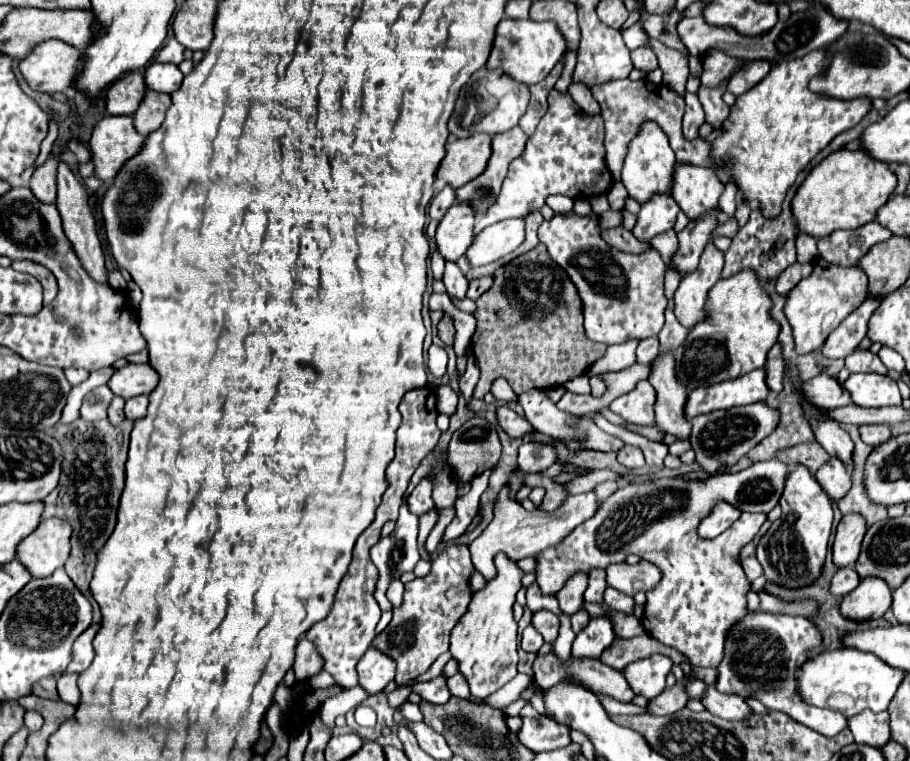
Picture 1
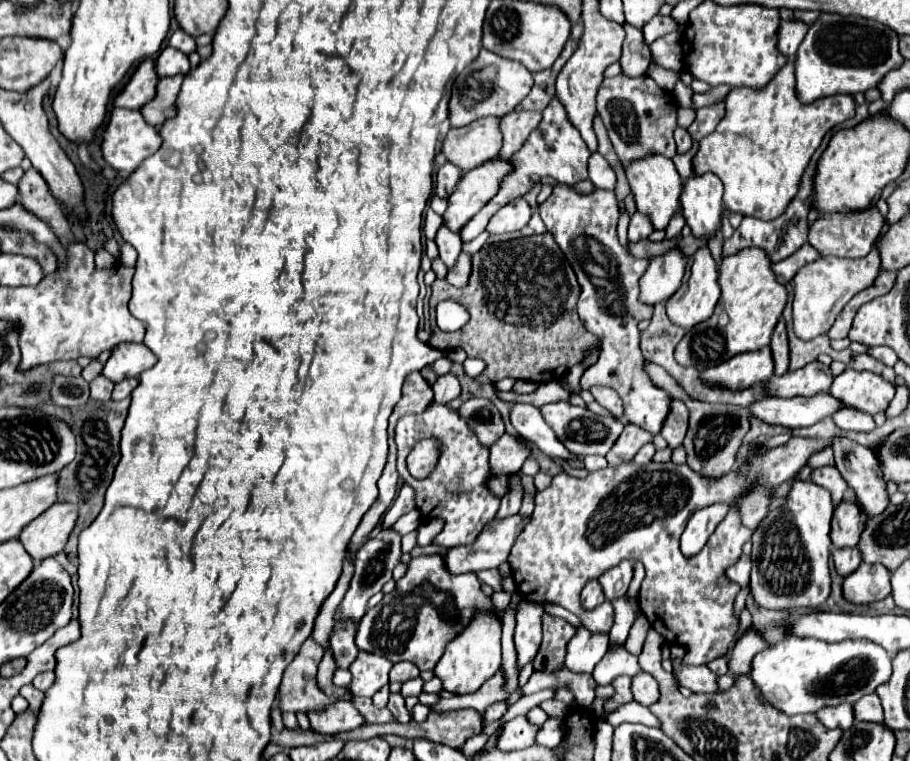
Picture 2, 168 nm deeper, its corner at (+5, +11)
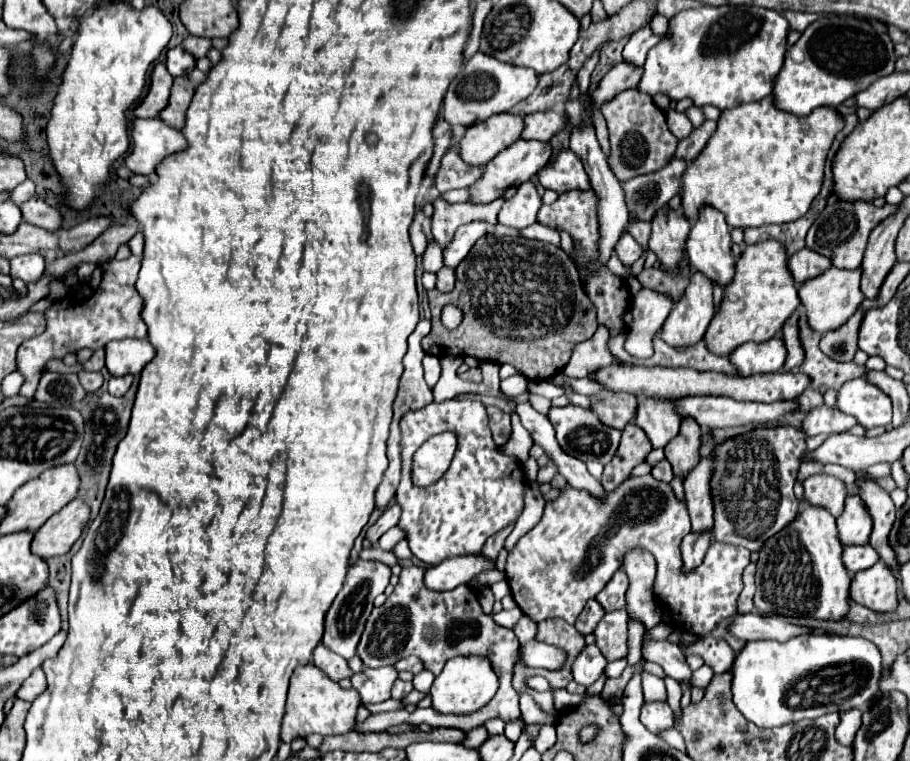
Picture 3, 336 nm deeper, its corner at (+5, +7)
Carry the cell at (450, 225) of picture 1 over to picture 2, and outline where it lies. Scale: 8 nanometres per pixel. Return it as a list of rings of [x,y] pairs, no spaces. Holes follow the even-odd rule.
[[[494,156],[486,160],[478,168],[464,174],[458,182],[454,194],[448,198],[448,210],[442,216],[446,226],[454,232],[460,232],[462,224],[466,224],[482,206],[490,202],[490,198],[498,192],[502,180],[512,172],[512,162]]]

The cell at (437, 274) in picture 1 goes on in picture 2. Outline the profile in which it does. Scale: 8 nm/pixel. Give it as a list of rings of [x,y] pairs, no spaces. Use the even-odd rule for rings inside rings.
[[[426,210],[426,218],[424,218],[424,234],[426,238],[434,238],[436,236],[436,228],[442,224],[442,216],[438,216],[434,210]]]

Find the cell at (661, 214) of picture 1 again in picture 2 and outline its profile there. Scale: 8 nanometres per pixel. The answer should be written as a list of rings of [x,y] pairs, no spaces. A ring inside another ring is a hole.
[[[636,212],[636,214],[630,218],[628,240],[630,240],[630,242],[638,242],[638,240],[648,238],[650,234],[652,234],[652,224],[650,224],[650,220],[648,220],[644,214]]]

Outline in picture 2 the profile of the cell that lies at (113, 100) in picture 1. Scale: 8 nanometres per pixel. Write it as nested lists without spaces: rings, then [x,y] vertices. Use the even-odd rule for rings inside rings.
[[[154,58],[144,60],[138,70],[132,74],[130,82],[126,84],[126,88],[122,90],[122,94],[118,94],[118,98],[114,100],[114,106],[120,108],[132,108],[132,110],[140,110],[144,104],[148,104],[154,94],[156,94],[156,86],[158,86],[158,74],[156,74],[156,64]]]

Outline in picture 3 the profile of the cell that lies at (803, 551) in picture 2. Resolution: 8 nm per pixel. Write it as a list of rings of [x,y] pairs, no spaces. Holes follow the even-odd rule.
[[[806,504],[786,528],[764,542],[758,554],[754,606],[762,614],[812,616],[820,620],[840,620],[846,616],[850,576],[842,564],[836,518],[826,508]]]

